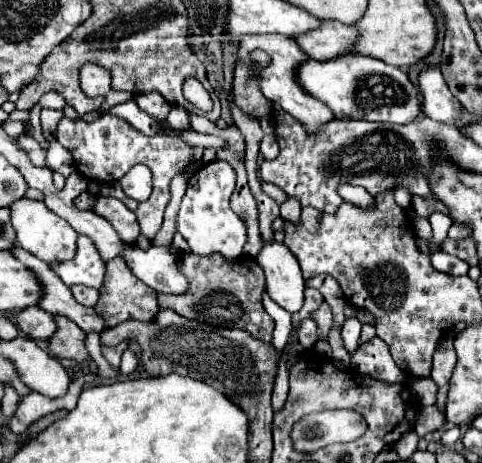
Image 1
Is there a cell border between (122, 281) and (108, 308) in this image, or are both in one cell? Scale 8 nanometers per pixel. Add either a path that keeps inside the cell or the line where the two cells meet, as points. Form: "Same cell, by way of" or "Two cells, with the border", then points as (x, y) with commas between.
Same cell, by way of (114, 295)

